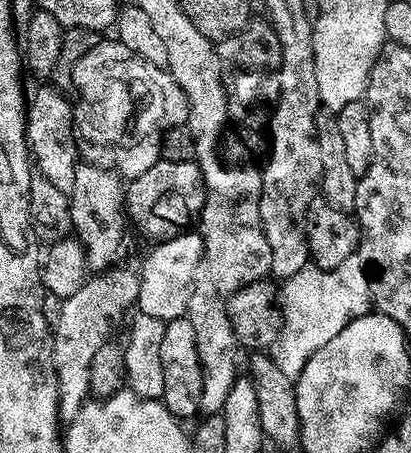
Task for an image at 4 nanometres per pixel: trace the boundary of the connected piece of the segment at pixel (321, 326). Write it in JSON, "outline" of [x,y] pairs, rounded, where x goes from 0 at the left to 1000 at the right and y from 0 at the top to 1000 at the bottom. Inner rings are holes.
{"outline":[[[864,572],[830,581],[815,594],[735,594],[723,598],[723,607],[696,614],[686,629],[689,711],[674,748],[664,748],[655,786],[674,819],[715,845],[727,839],[727,823],[747,795],[774,770],[791,766],[791,757],[800,757],[800,748],[810,748],[810,740],[859,704],[905,689],[908,675],[883,587]]]}

